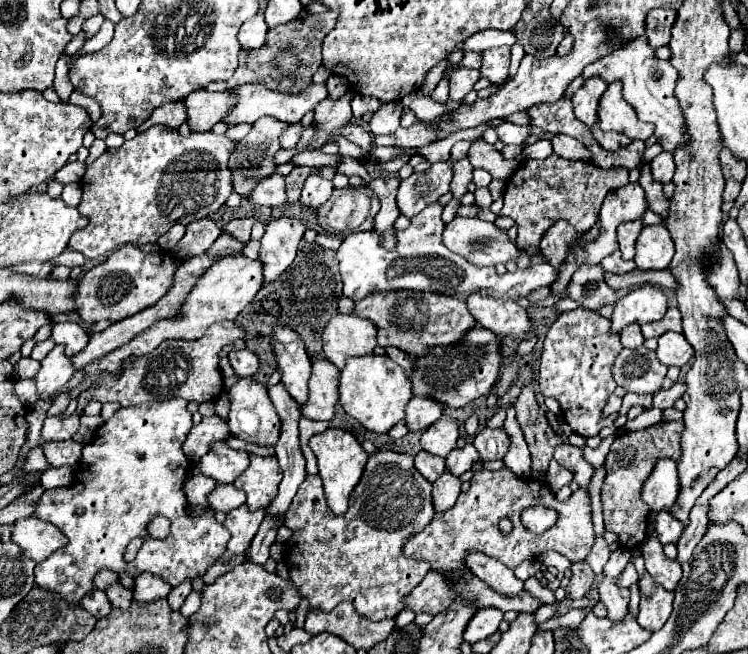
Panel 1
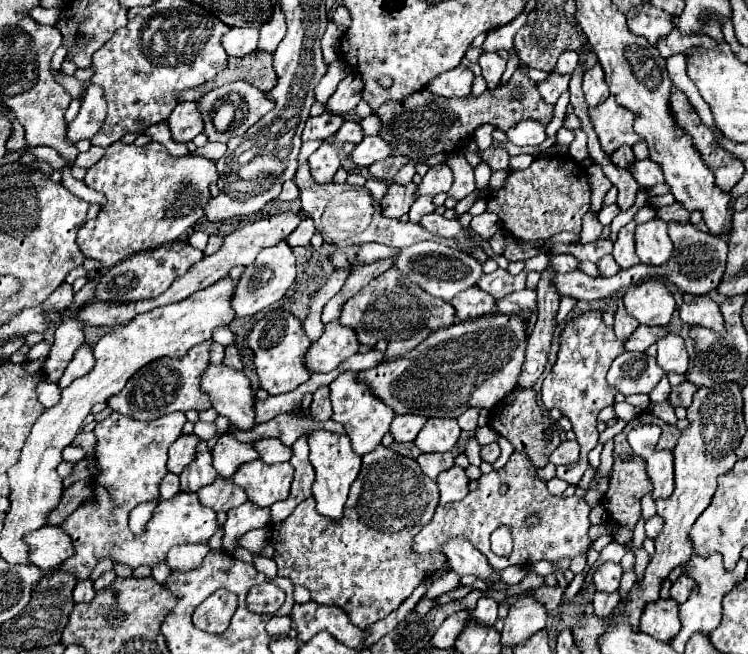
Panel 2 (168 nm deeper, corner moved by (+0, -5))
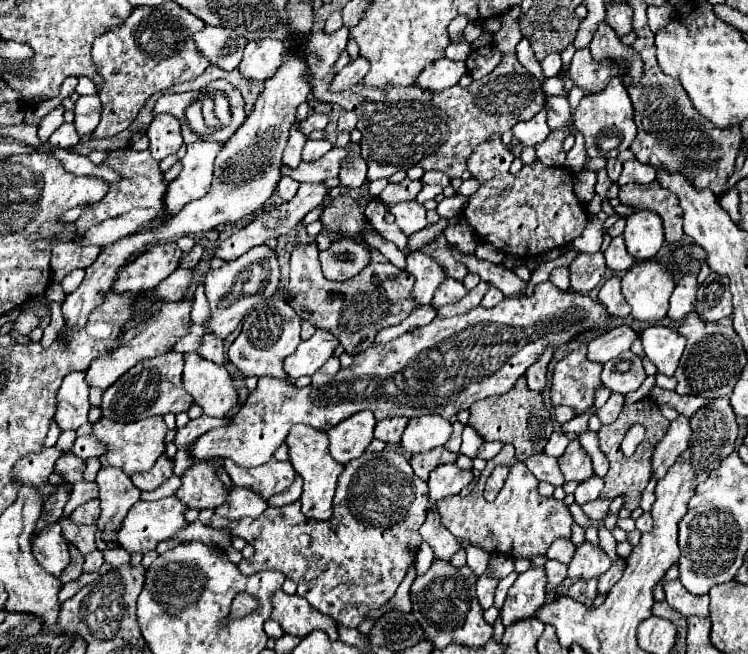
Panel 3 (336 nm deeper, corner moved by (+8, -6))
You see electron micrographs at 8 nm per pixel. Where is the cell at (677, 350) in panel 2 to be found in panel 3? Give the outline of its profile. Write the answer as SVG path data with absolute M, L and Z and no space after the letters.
M655 325L641 331L641 343L645 355L657 367L657 373L671 377L683 355L685 339L681 339L681 335L669 327Z

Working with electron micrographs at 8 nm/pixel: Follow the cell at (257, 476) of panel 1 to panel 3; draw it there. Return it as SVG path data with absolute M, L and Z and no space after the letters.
M225 459L223 465L225 465L225 471L229 473L235 487L251 489L263 499L283 493L295 479L295 471L289 461L269 459L267 463L263 463L259 467L241 469L231 459Z

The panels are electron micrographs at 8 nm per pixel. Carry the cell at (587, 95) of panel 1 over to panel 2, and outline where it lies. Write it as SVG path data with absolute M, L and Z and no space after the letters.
M599 62L585 72L583 92L585 92L585 100L587 100L589 108L605 102L605 98L609 96L609 86L605 86L605 78L603 78L603 70L601 70Z

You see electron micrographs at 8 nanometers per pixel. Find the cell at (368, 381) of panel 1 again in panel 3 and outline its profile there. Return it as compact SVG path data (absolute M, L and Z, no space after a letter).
M359 411L341 423L329 427L327 435L331 441L331 455L339 463L349 463L365 453L373 441L375 417L371 411Z

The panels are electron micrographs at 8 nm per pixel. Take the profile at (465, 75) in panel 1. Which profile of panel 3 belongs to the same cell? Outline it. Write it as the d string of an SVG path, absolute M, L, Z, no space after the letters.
M441 59L421 71L421 75L417 77L417 85L425 91L445 91L447 87L455 87L465 73L465 63Z

